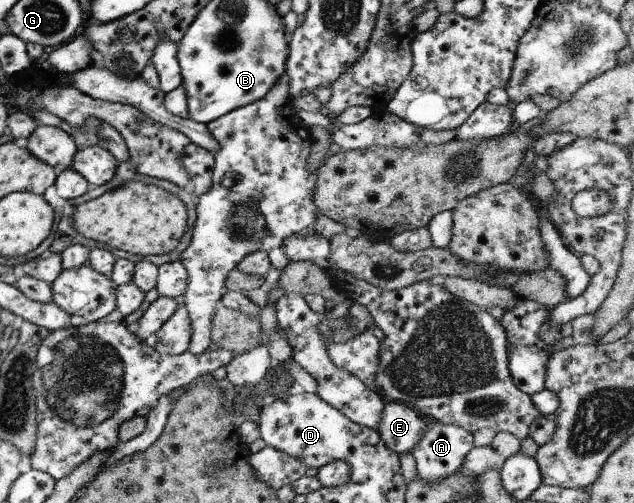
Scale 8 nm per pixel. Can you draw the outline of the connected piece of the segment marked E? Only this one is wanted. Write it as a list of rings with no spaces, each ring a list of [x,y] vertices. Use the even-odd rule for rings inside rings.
[[[384,402],[375,430],[381,444],[393,453],[411,454],[419,444],[429,420],[401,402]]]

